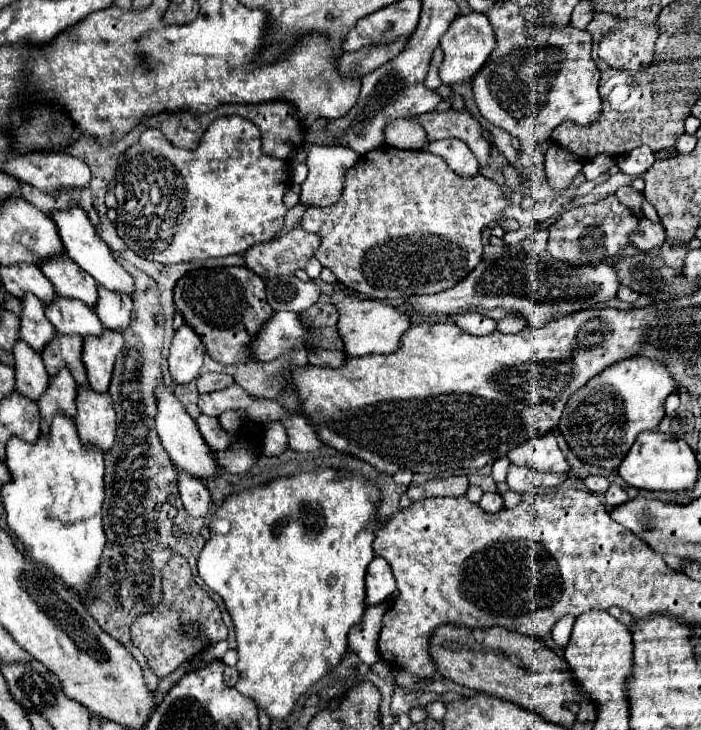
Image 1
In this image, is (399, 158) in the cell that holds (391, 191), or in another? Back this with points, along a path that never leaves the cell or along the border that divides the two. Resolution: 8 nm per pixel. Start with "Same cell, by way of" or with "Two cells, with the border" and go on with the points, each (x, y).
Same cell, by way of (390, 175)

